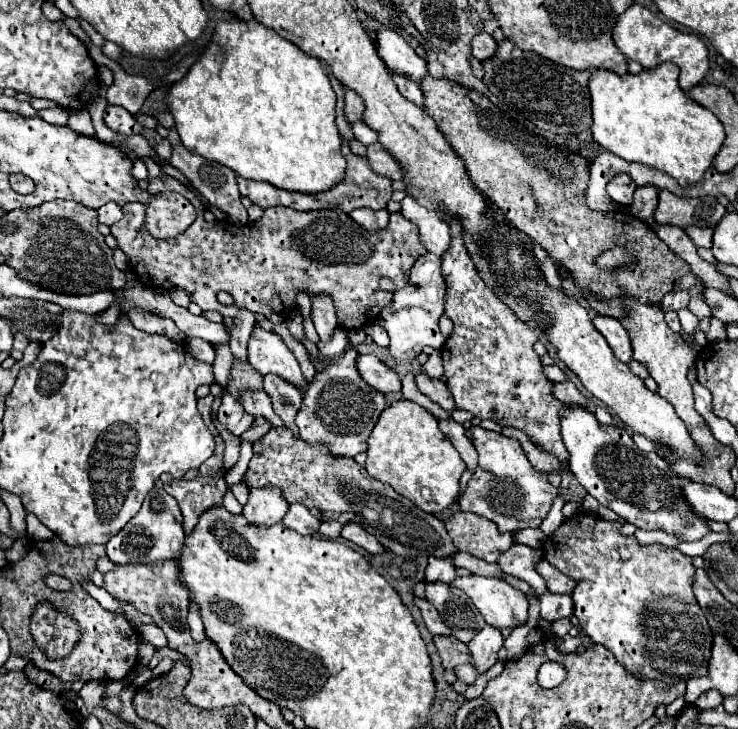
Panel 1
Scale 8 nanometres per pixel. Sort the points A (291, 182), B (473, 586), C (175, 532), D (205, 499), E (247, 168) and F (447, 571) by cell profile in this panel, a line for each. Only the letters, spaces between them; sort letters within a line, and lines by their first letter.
A E
B
C
D
F

